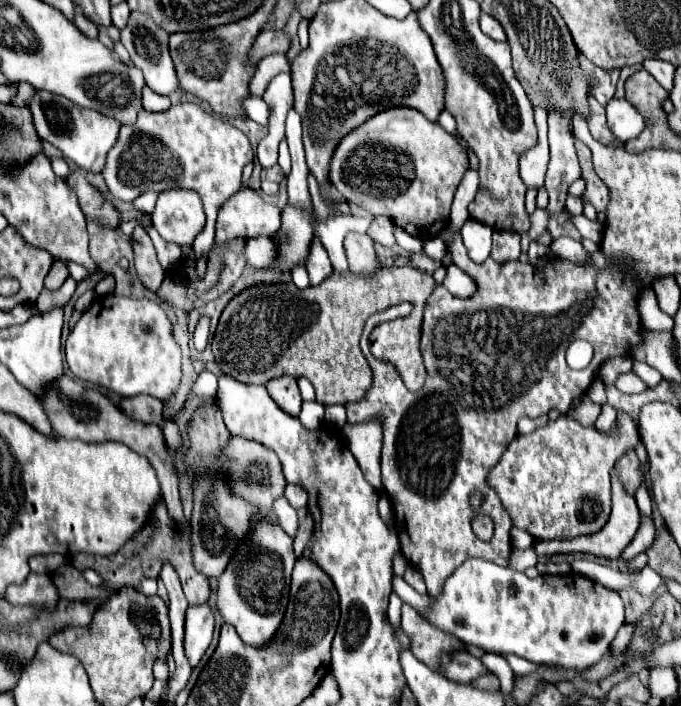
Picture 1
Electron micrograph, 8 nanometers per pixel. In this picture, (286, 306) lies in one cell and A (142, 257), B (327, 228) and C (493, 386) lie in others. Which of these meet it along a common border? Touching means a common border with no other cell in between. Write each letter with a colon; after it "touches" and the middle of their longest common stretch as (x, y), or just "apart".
A: apart
B: touches (339, 273)
C: touches (364, 354)

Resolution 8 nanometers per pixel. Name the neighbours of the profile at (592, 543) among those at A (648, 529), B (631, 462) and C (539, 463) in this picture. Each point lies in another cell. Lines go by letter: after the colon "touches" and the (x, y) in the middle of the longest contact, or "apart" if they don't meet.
A: touches (633, 537)
B: touches (622, 482)
C: touches (595, 531)

